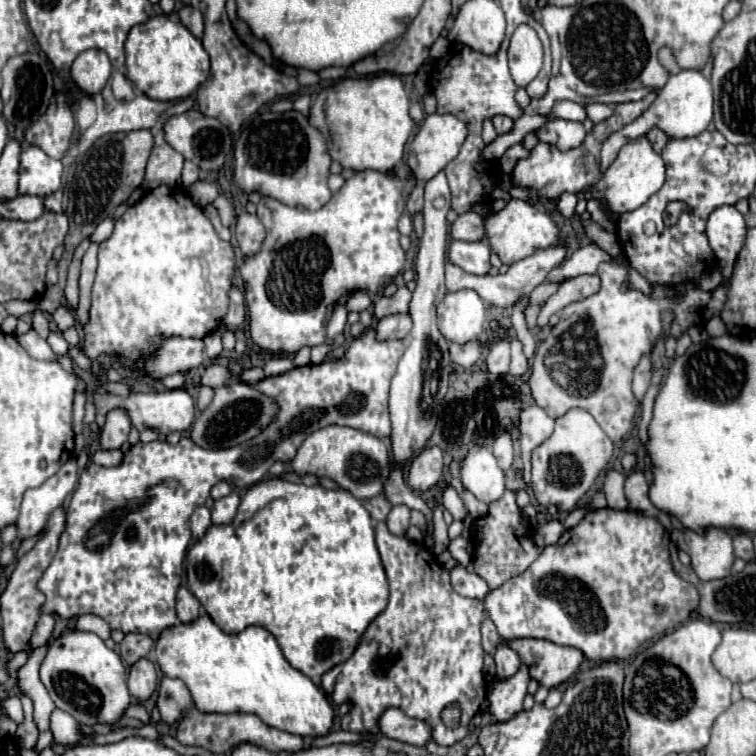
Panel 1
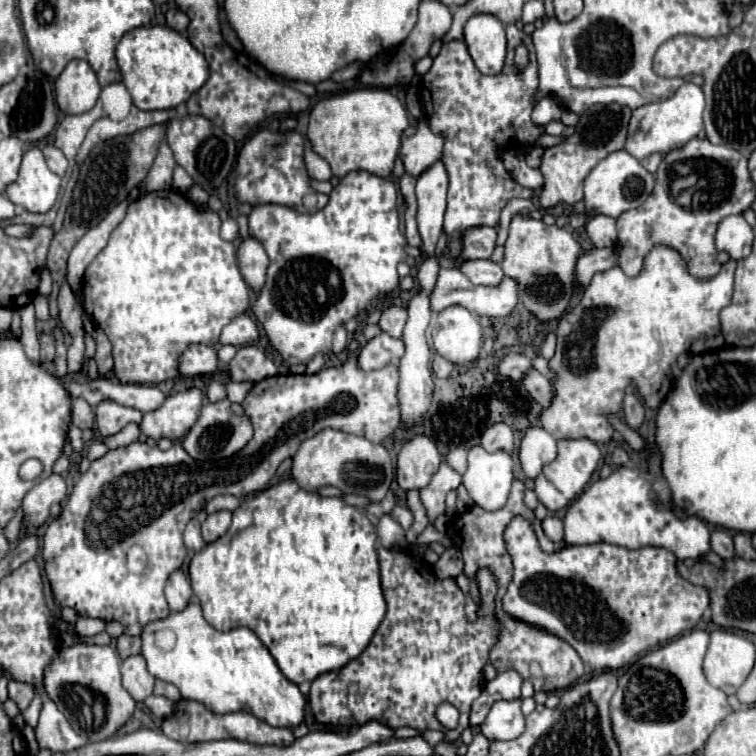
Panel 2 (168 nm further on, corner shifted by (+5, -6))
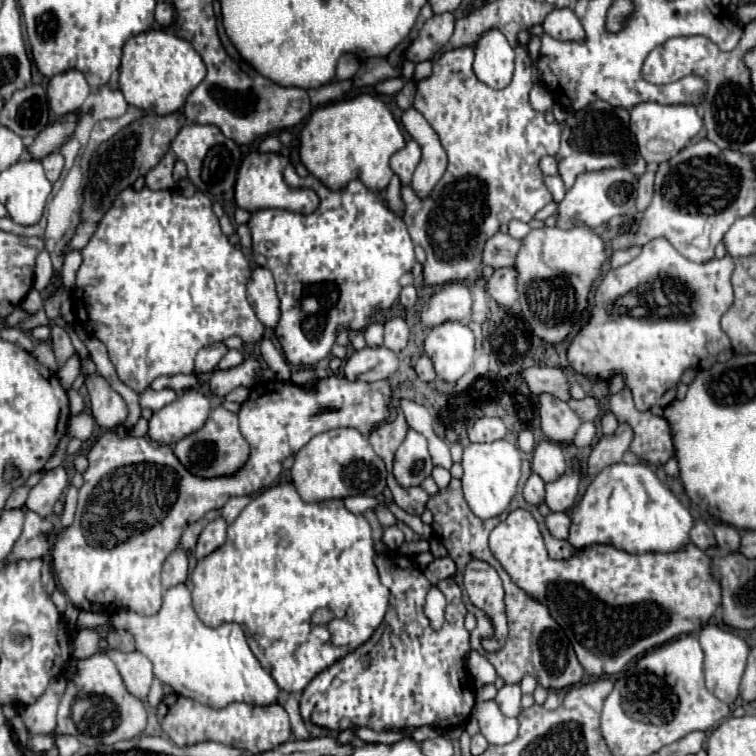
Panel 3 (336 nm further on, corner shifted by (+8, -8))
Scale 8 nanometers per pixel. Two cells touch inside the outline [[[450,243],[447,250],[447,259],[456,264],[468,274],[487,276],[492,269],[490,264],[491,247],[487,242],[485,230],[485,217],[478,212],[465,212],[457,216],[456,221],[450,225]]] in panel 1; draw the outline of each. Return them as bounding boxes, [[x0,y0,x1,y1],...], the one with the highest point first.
[[450,211,487,242],[447,240,492,276]]

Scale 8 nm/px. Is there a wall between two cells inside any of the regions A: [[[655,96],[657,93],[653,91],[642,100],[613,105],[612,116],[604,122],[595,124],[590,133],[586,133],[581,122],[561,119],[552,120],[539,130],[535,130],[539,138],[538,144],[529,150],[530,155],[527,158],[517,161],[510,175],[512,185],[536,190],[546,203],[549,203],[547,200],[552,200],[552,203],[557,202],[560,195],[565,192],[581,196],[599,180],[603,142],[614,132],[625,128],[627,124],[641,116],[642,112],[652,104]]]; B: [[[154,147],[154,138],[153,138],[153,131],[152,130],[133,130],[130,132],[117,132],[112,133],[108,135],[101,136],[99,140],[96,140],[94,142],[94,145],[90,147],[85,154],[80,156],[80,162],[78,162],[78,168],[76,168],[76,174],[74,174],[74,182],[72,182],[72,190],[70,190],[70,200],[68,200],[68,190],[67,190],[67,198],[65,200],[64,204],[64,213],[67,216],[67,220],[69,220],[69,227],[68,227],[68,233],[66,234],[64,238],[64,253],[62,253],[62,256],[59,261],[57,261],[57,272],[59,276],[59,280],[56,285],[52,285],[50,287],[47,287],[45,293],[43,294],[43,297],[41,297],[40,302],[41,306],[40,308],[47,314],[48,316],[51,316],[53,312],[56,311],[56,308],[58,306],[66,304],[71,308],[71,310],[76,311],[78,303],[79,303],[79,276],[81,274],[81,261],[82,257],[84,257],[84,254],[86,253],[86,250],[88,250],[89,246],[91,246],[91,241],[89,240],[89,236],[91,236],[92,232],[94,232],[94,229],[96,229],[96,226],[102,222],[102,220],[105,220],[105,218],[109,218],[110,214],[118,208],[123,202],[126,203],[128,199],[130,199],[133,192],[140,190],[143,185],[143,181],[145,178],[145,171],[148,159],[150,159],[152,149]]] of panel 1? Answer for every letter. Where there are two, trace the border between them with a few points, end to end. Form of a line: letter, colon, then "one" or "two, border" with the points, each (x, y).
A: two, border (587, 133), (576, 147), (566, 150), (562, 150), (552, 143), (539, 141)
B: two, border (88, 239), (85, 238), (73, 251), (66, 270), (66, 281), (63, 289), (64, 303)

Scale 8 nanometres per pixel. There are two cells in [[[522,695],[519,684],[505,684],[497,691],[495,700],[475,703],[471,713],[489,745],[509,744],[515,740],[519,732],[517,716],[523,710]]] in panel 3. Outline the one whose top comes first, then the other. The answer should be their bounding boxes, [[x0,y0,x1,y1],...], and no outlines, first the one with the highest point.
[[495,684,523,717],[471,700,519,745]]

